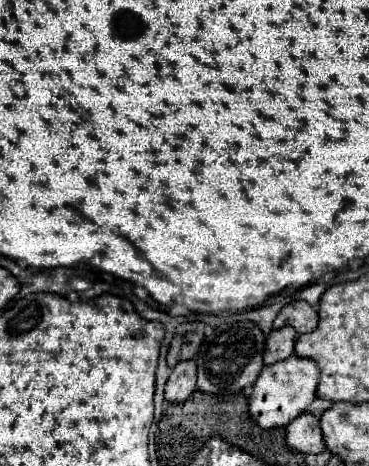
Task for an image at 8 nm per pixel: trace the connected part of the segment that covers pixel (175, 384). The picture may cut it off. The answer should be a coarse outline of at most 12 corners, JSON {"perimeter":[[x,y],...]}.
{"perimeter":[[180,361],[166,401],[182,403],[196,389],[196,361]]}

